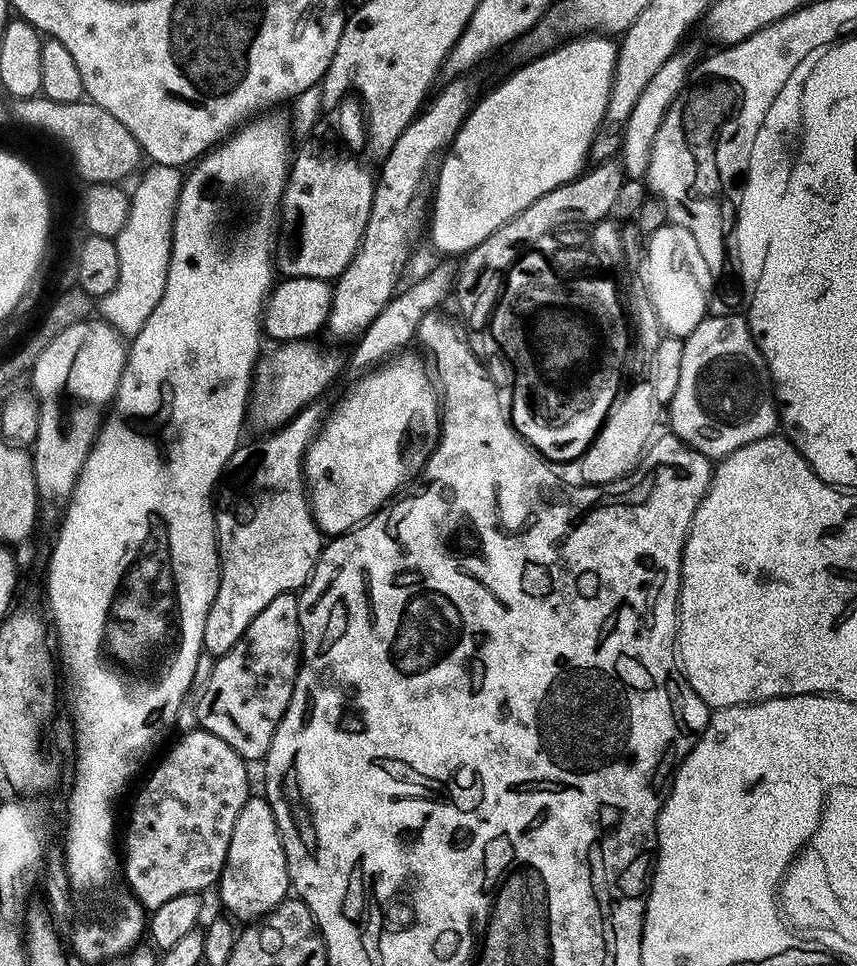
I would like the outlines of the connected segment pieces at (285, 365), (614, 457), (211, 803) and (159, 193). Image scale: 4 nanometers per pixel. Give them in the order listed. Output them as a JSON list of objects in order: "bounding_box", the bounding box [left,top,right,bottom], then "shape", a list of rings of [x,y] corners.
[{"bounding_box":[250,338,346,430],"shape":[[[288,338],[273,352],[265,351],[256,361],[250,389],[250,420],[264,430],[277,430],[309,404],[319,401],[320,395],[332,384],[346,360],[336,352],[319,348],[312,338]]]},{"bounding_box":[579,383,658,484],"shape":[[[651,383],[636,384],[627,392],[628,389],[603,417],[598,431],[593,435],[591,446],[579,457],[579,479],[584,484],[611,484],[620,476],[627,476],[639,465],[645,448],[653,439],[652,427],[656,424],[658,405],[653,400]]]},{"bounding_box":[122,730,249,910],"shape":[[[203,730],[183,733],[181,740],[161,758],[155,761],[156,769],[144,780],[144,785],[132,800],[128,821],[122,824],[122,880],[128,883],[135,903],[151,910],[178,898],[178,894],[204,894],[208,887],[220,879],[226,850],[230,850],[230,834],[234,834],[234,822],[248,801],[249,765],[222,738]]]},{"bounding_box":[98,164,182,338],"shape":[[[152,164],[148,168],[131,191],[126,226],[114,238],[119,260],[118,283],[98,302],[101,319],[126,338],[140,332],[165,292],[172,256],[173,222],[182,187],[177,169],[162,164]]]}]

